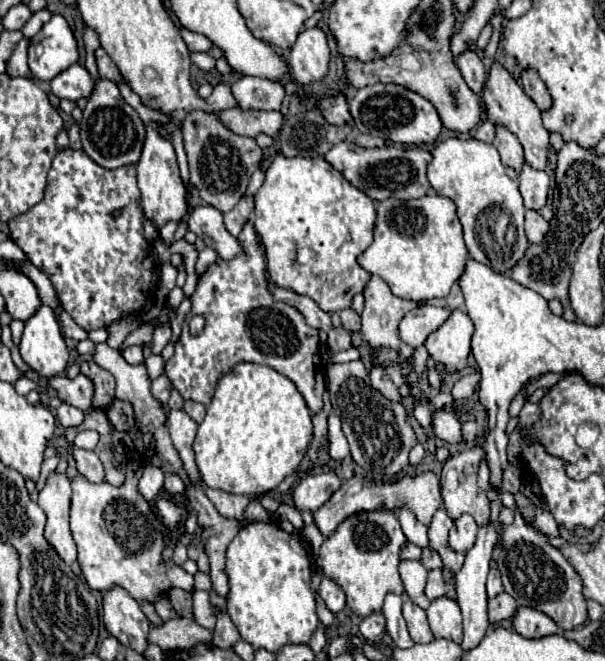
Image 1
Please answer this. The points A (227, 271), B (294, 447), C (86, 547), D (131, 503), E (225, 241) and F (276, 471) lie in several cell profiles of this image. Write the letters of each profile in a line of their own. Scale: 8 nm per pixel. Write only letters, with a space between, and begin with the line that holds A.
A
B F
C D
E

